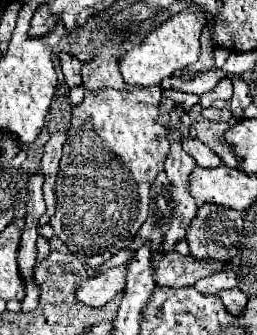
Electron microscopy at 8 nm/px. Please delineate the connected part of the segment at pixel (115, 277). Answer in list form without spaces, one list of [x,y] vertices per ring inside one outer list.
[[[127,266],[111,268],[103,274],[93,274],[87,280],[83,280],[75,292],[77,302],[83,302],[93,308],[107,304],[115,294],[119,294],[125,288],[125,268]]]

